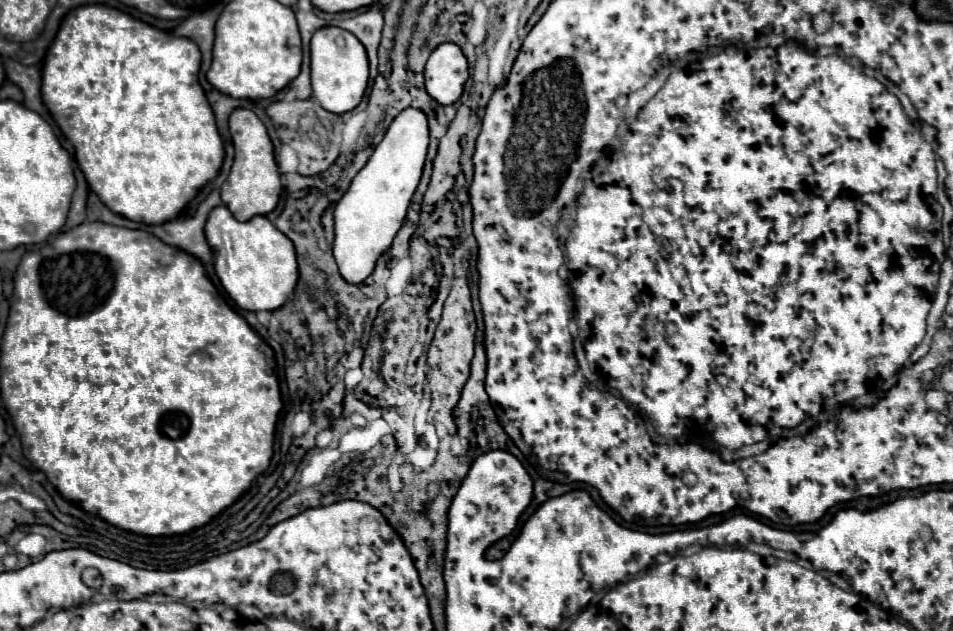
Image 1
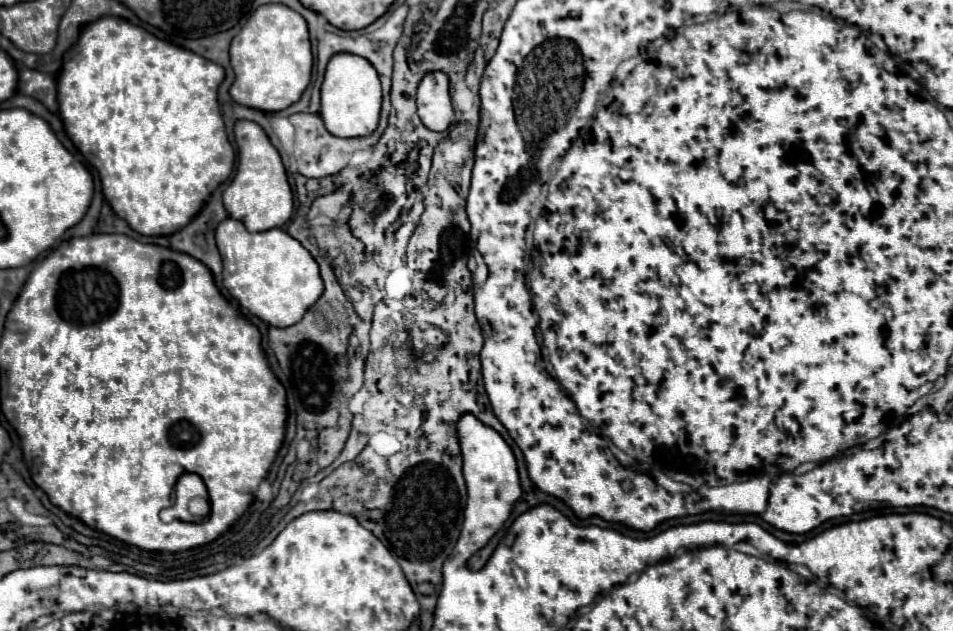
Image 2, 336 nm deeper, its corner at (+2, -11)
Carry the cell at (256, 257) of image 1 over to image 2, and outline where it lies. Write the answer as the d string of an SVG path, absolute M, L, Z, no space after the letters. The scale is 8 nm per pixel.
M224 219L216 229L216 245L224 263L224 287L244 309L272 327L290 327L324 293L320 267L298 239L282 229L250 233L238 219Z

